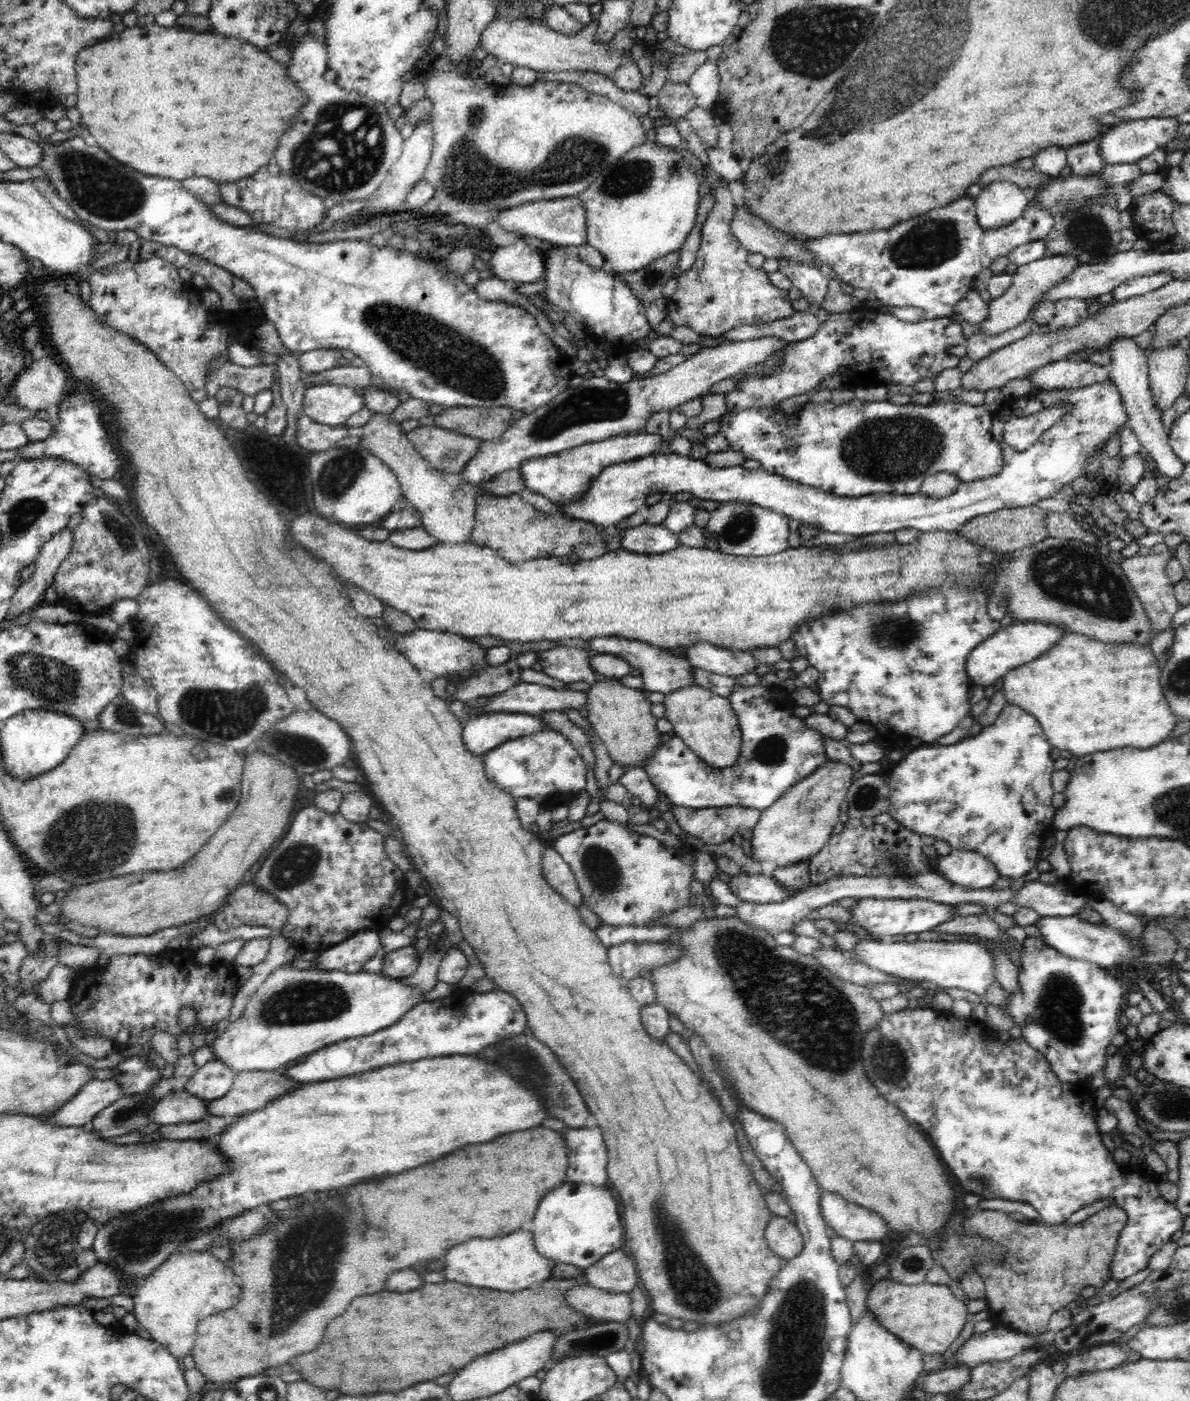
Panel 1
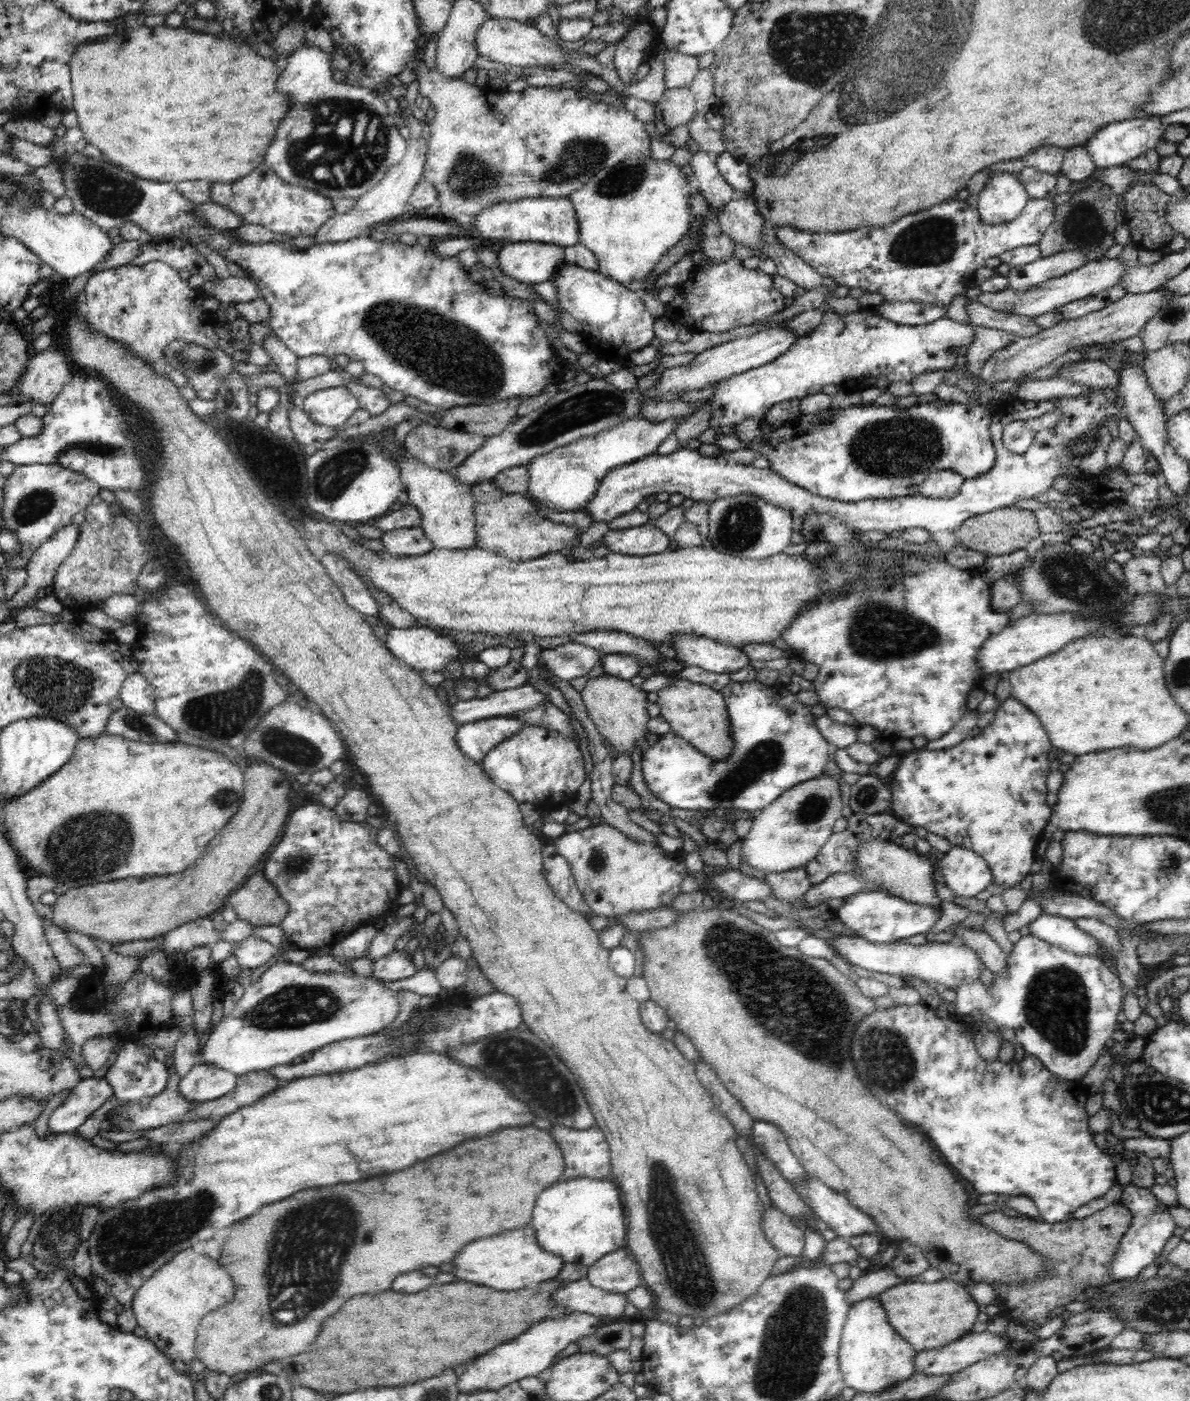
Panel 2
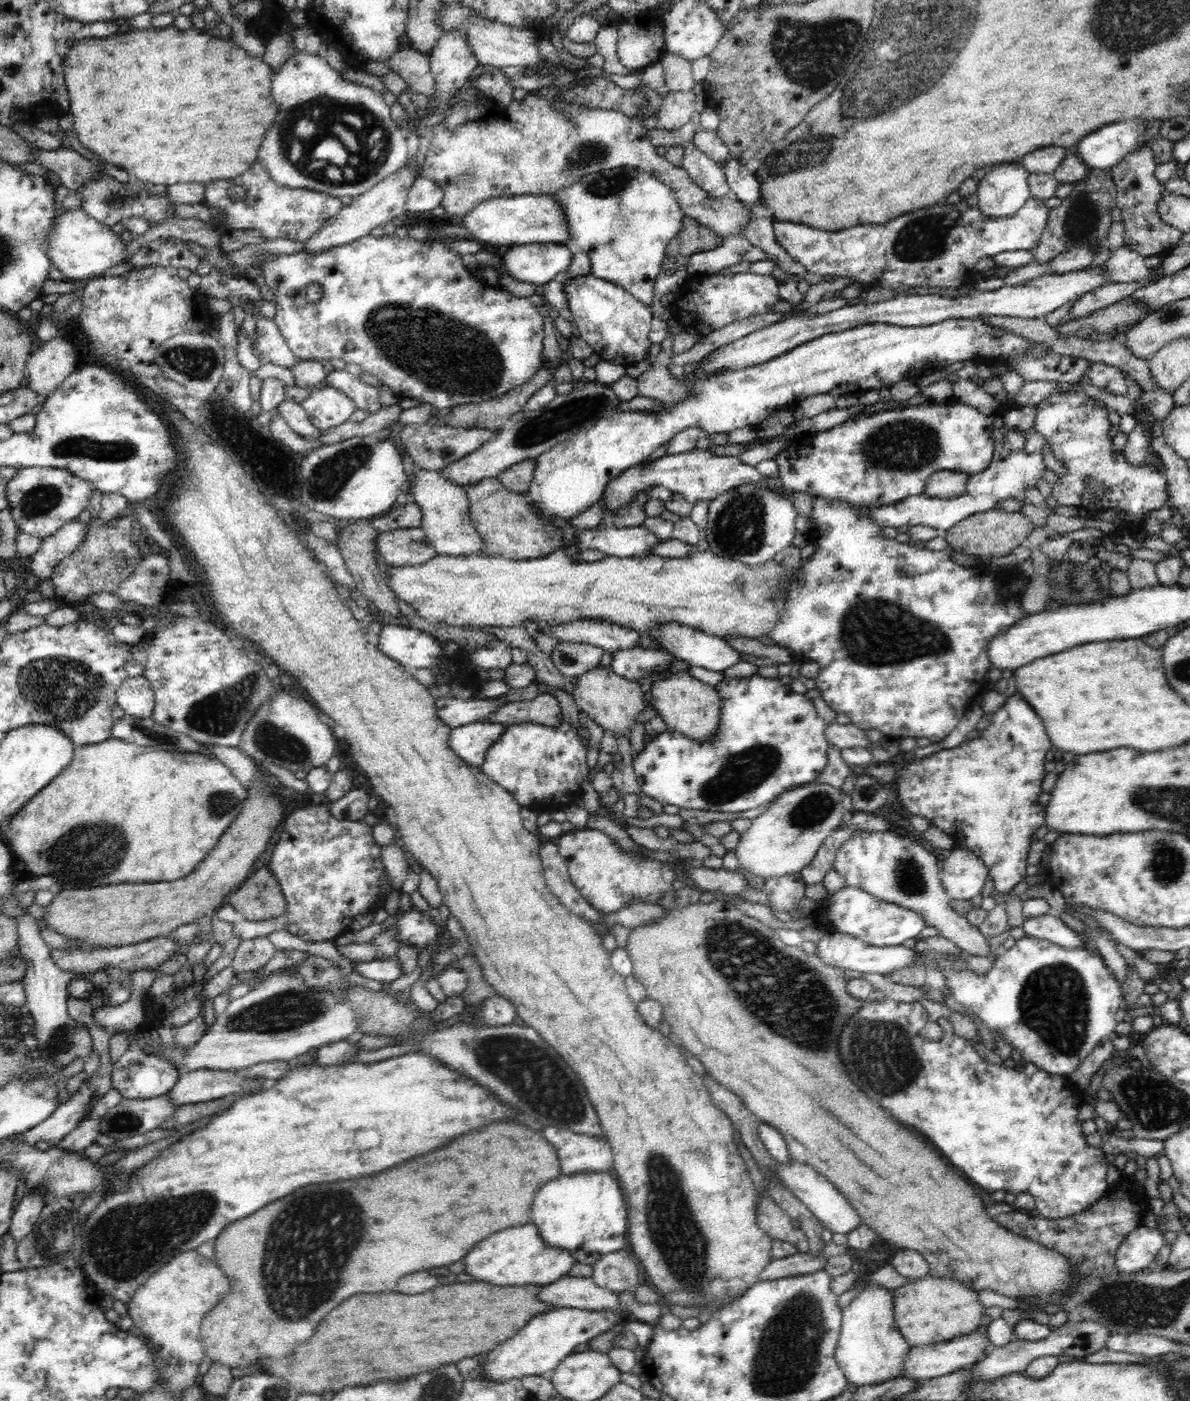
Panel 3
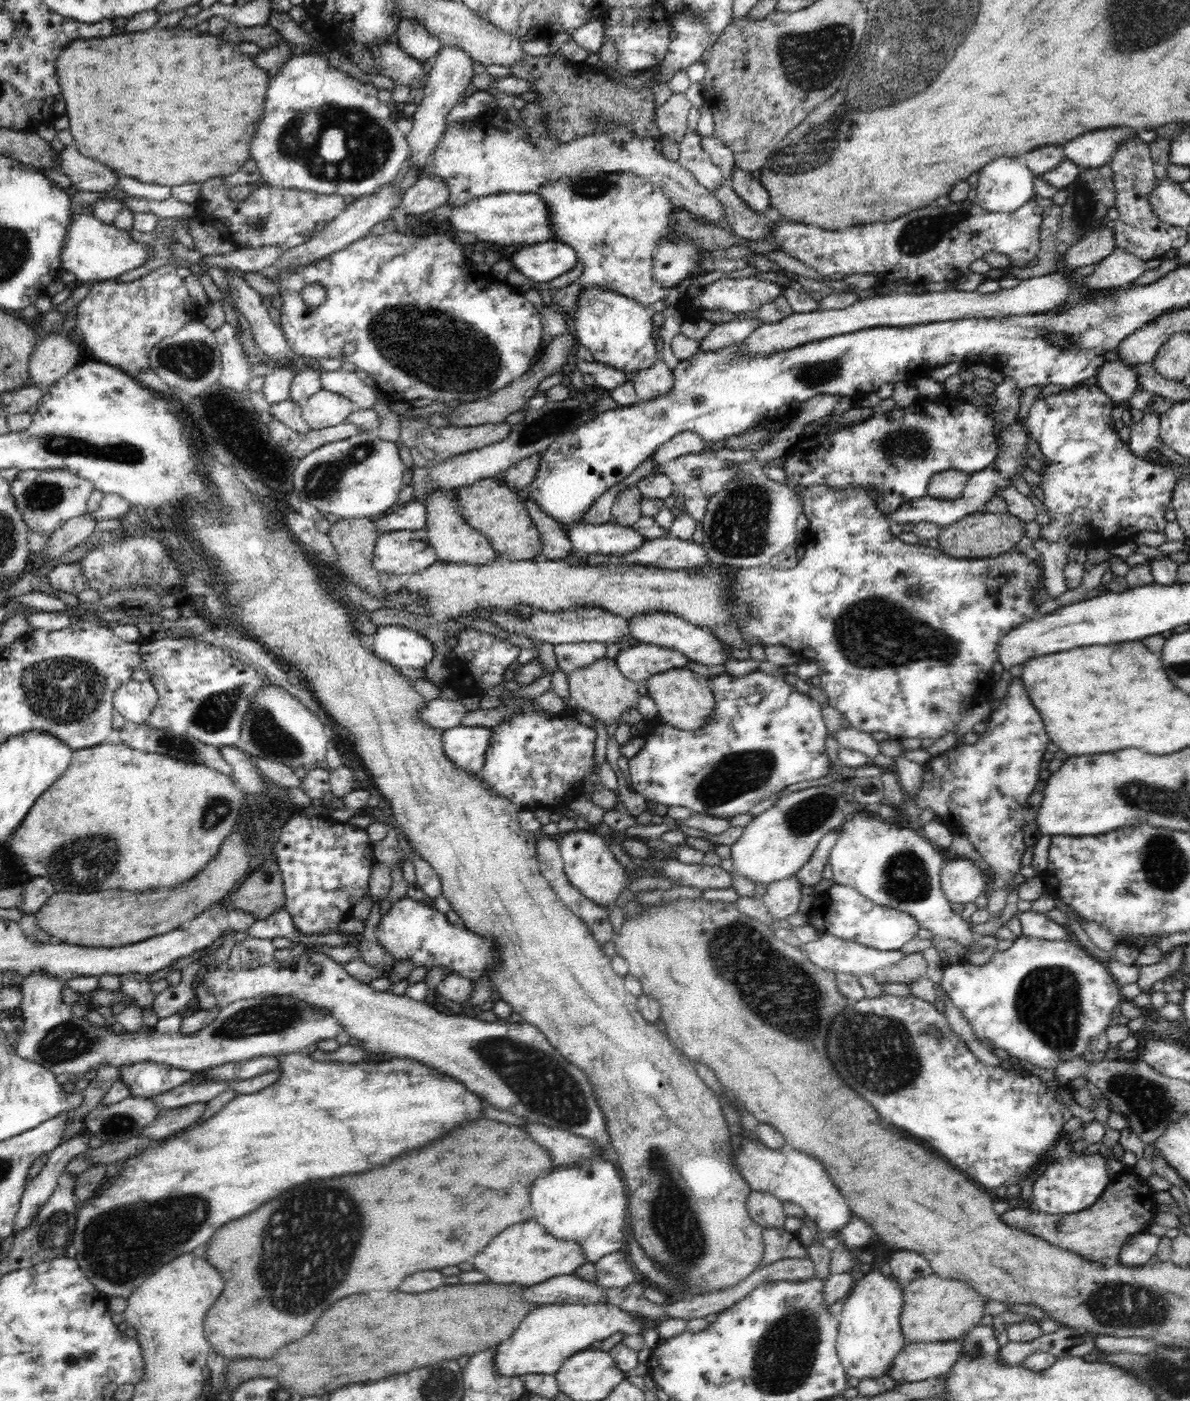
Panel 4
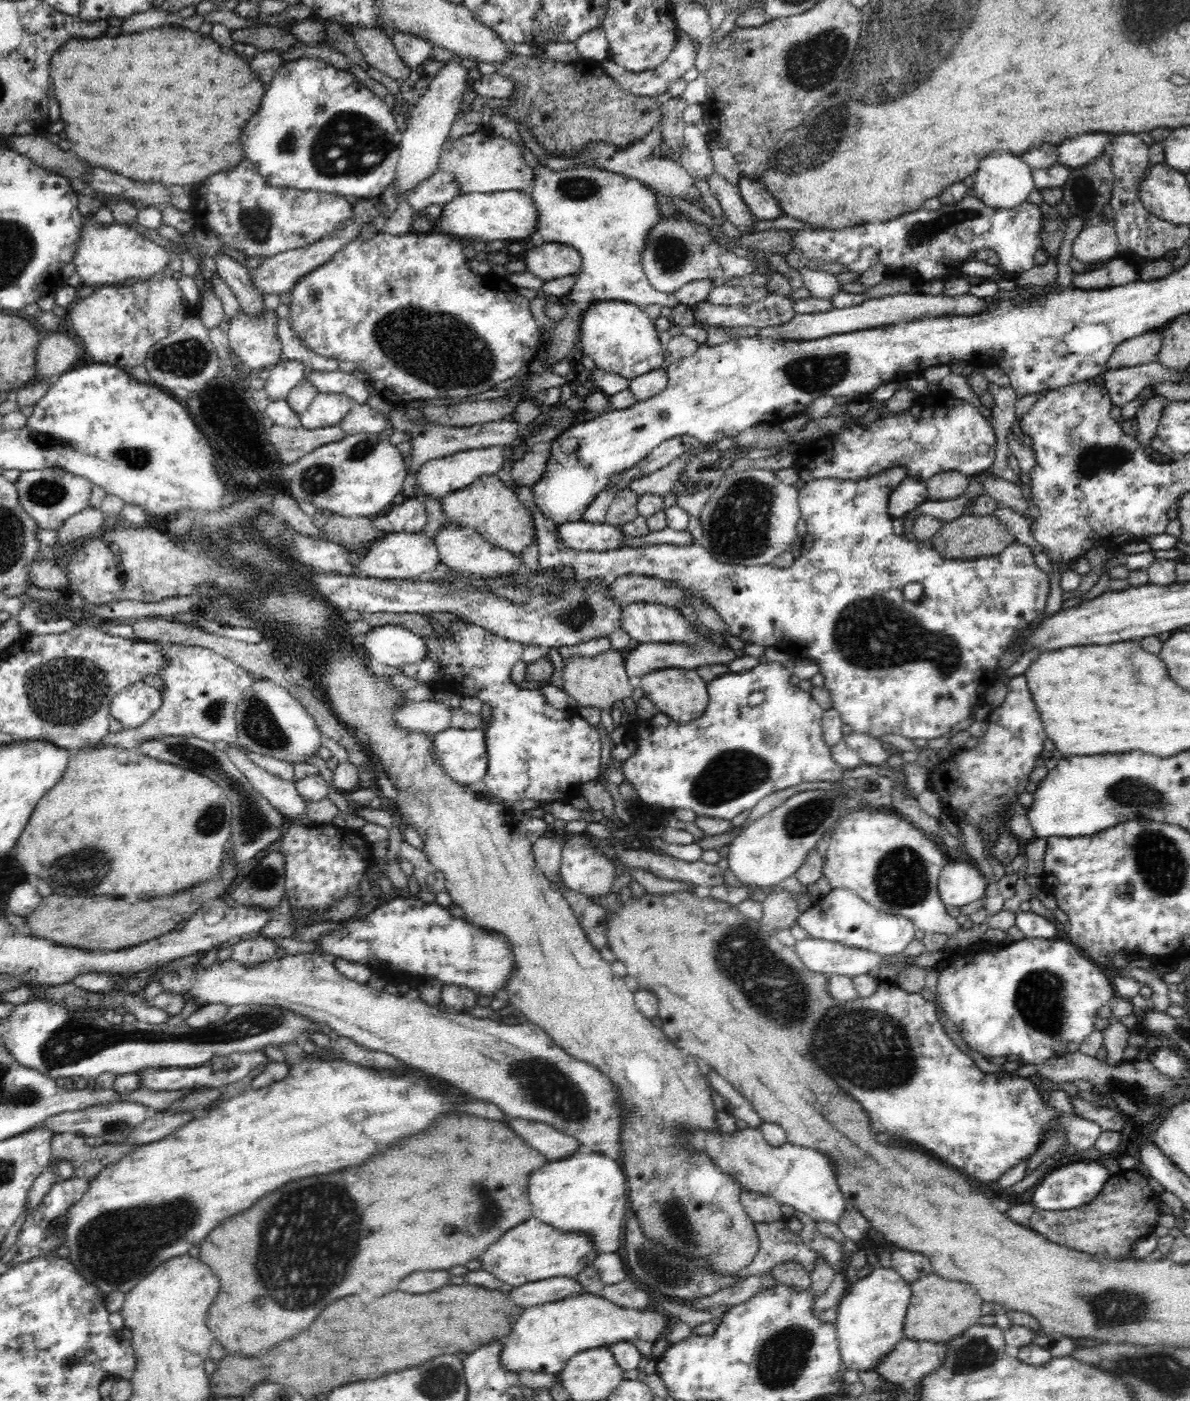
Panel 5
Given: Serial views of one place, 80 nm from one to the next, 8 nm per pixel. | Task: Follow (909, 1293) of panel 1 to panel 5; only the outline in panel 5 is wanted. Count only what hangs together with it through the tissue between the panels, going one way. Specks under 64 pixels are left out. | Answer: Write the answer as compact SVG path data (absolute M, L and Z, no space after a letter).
M927 1274L910 1283L911 1294L905 1321L904 1336L910 1340L945 1344L948 1340L964 1334L970 1326L978 1324L983 1300L976 1289L966 1282Z

